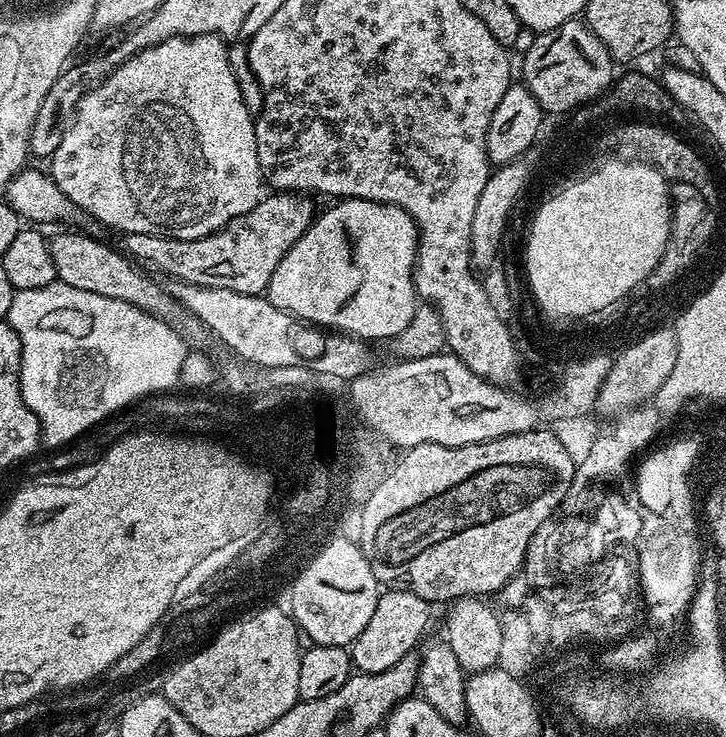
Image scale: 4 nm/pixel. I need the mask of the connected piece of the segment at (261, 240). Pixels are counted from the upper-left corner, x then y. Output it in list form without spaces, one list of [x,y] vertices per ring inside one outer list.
[[[276,192],[265,195],[244,216],[230,221],[206,238],[183,240],[158,234],[127,234],[122,251],[141,269],[164,278],[193,283],[194,286],[221,287],[238,294],[263,297],[268,283],[290,246],[306,232],[314,219],[307,195],[299,192]]]

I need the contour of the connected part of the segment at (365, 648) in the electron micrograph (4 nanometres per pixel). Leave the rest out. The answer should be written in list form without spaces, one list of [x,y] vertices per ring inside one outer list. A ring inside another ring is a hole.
[[[395,590],[381,591],[378,606],[374,606],[370,623],[350,646],[353,669],[357,673],[378,674],[382,670],[390,670],[394,662],[409,655],[428,624],[428,608],[430,608],[429,601],[418,598],[418,594]]]

